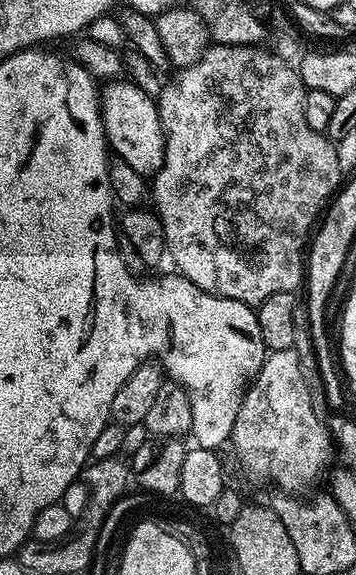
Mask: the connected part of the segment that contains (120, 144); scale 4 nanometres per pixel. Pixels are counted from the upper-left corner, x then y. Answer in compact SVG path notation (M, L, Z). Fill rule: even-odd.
M112 81L103 88L101 111L104 114L104 135L115 158L126 161L137 173L155 176L164 164L164 130L157 100L140 87L125 81Z

